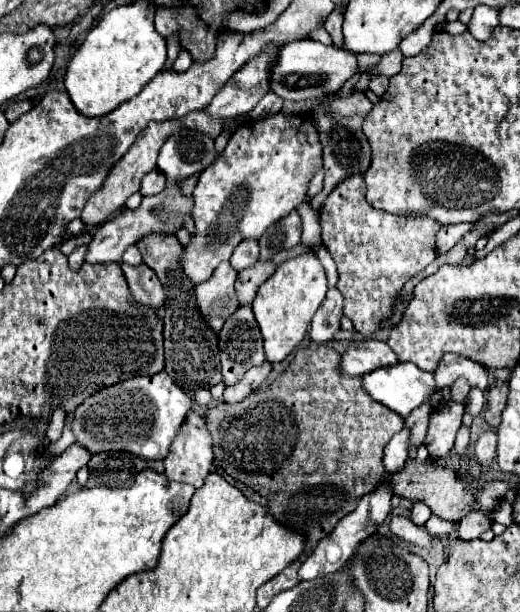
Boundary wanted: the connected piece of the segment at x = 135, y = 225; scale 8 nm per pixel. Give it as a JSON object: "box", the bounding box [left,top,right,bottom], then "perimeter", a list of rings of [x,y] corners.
{"box":[87,184,193,262],"perimeter":[[[167,184],[163,192],[155,196],[147,196],[141,200],[137,210],[123,210],[119,212],[113,220],[107,220],[103,226],[97,228],[89,252],[87,252],[87,262],[121,262],[123,252],[127,246],[133,246],[139,242],[139,238],[145,238],[147,234],[171,234],[175,236],[177,230],[183,228],[185,216],[191,216],[191,206],[193,198],[181,194],[177,184]]]}

